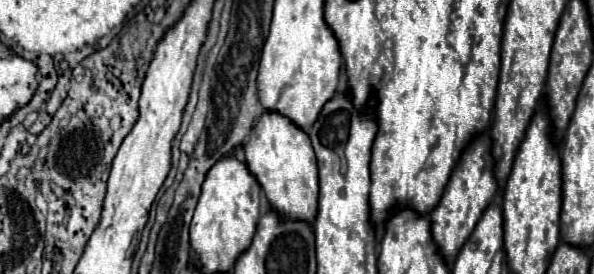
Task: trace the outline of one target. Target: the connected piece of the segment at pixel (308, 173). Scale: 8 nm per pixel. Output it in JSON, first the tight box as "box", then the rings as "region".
{"box":[245,110,319,222],"region":[[[265,110],[249,134],[245,156],[251,174],[259,180],[273,210],[277,210],[283,218],[301,218],[307,222],[315,220],[319,176],[313,146],[305,130],[283,114],[277,114],[277,110]]]}

